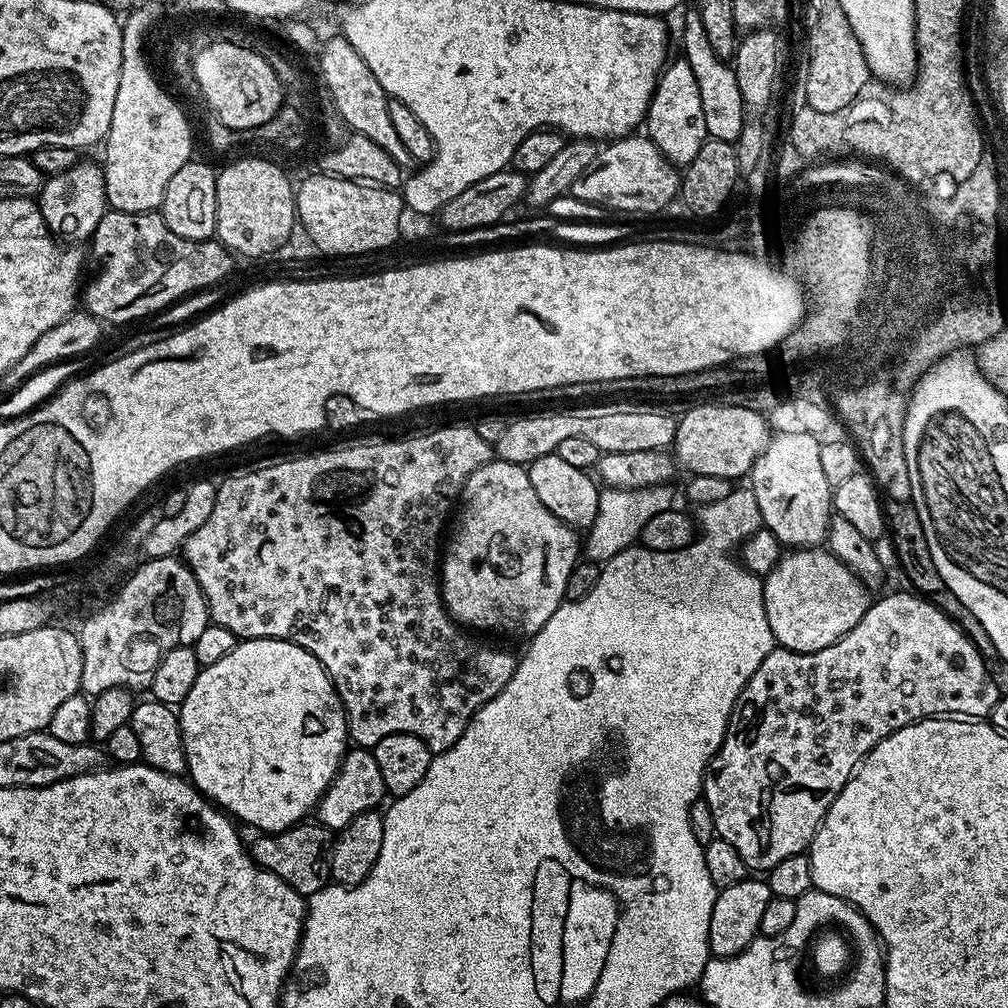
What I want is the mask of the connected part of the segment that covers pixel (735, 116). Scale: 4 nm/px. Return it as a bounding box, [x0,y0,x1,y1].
[680,10,746,144]

